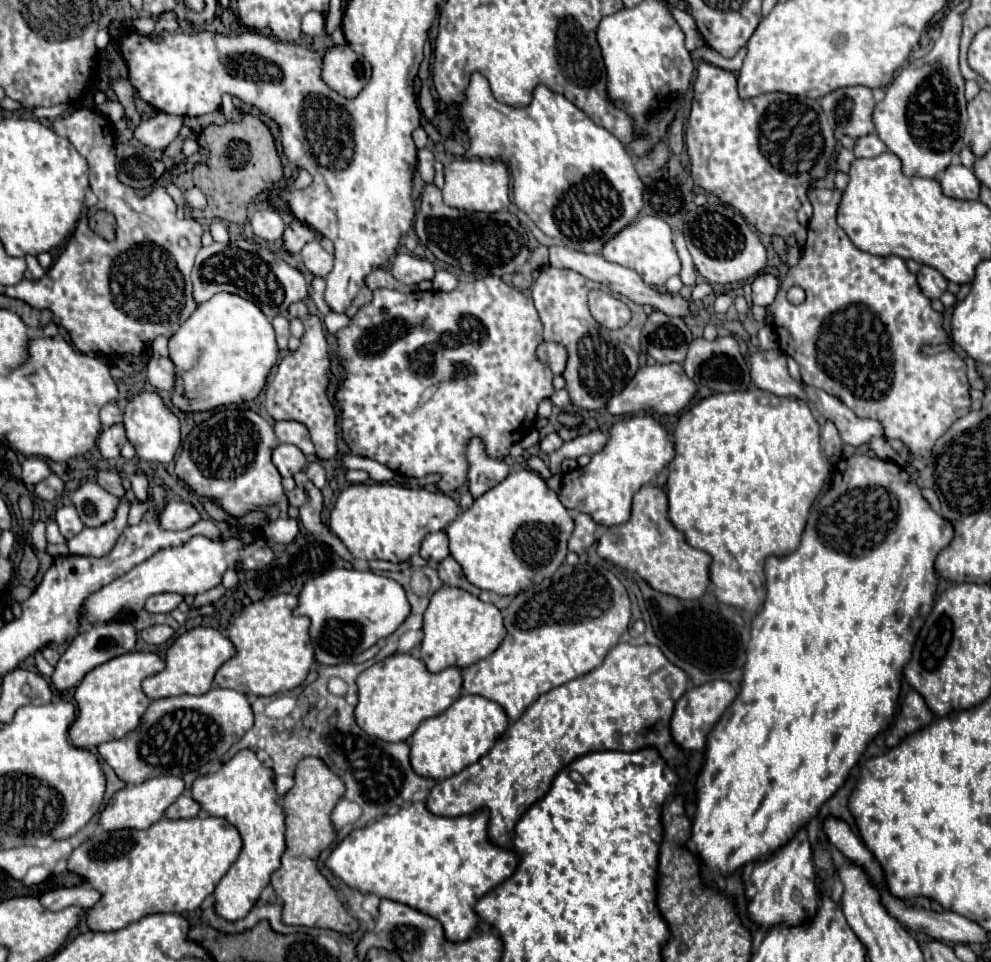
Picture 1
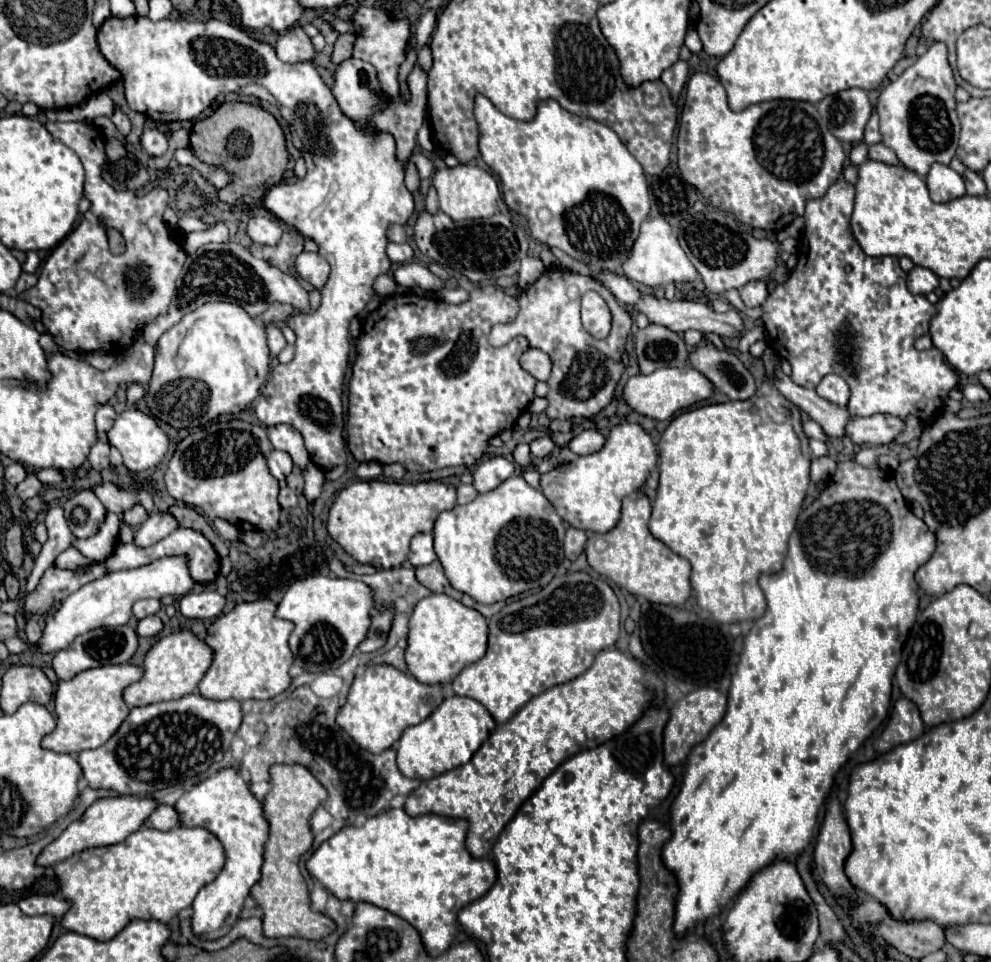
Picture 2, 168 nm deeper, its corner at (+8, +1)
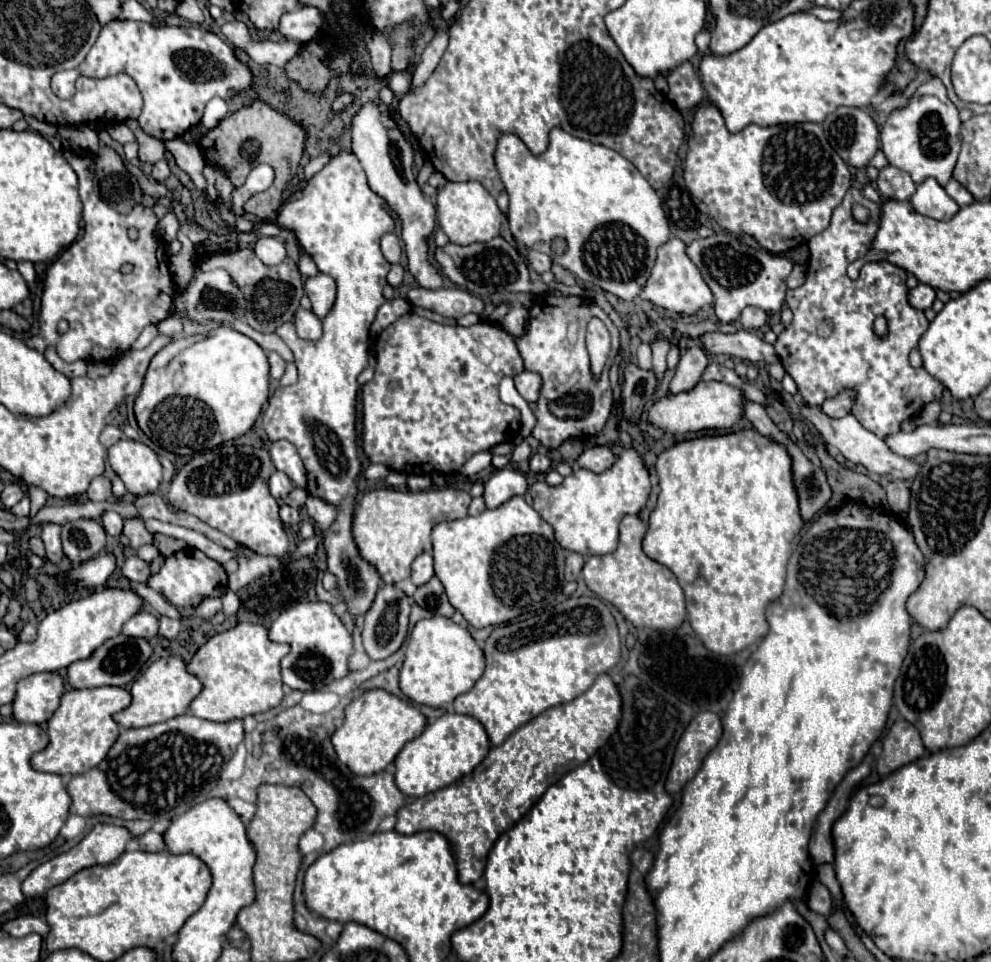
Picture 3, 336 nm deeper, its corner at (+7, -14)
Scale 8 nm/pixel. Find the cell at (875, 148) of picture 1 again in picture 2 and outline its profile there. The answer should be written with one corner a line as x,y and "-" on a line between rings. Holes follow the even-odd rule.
872,144
868,148
868,158
878,160
878,162
886,162
886,164
900,164
896,160
896,154
890,148
886,148
884,144

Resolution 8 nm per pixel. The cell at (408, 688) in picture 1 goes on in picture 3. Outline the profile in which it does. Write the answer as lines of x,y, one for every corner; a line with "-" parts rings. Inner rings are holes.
371,689
357,695
345,709
343,725
333,733
331,743
337,757
355,775
375,775
383,771
403,749
403,745
421,735
425,729
425,717
407,701
383,691

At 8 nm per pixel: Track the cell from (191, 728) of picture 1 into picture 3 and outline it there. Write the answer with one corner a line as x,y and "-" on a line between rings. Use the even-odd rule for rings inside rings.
191,713
141,729
127,729
111,749
109,777
99,767
71,777
67,783
71,797
69,811
81,817
111,815
119,819
153,821
179,803
191,803
195,797
207,795
217,785
241,741
243,721
213,723

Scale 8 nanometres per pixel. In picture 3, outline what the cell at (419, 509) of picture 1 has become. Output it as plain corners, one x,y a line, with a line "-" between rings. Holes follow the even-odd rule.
457,487
429,491
375,489
363,495
355,507
353,537
363,559
373,563
383,583
399,583
411,575
411,563
417,555
431,551
431,529
441,521
453,521
467,515
471,495

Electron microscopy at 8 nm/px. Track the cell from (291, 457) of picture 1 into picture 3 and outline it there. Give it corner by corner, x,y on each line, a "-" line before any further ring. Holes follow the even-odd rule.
275,471
271,475
271,479
269,479
269,491
271,491
271,495
275,499
285,499
291,489
293,489
293,483
291,483
291,479
285,473

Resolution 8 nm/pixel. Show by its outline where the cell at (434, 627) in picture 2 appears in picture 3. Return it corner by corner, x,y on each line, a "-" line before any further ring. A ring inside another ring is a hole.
435,615
431,619
419,621
409,635
405,661
399,675
399,689
417,705
441,709
457,695
469,691
473,683
483,675
483,669
483,651
471,633
447,617

